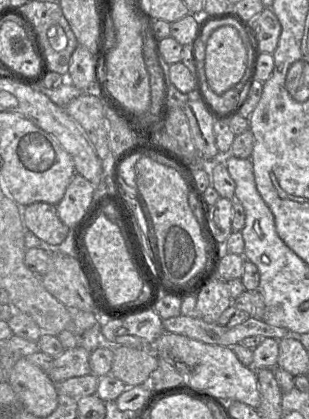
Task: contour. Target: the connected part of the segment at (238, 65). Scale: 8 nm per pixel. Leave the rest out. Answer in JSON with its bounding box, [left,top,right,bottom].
[205,26,247,98]

